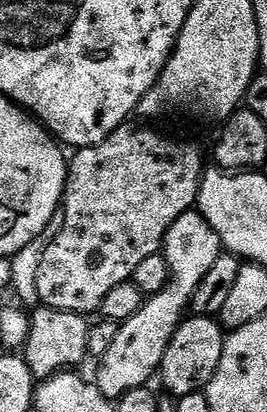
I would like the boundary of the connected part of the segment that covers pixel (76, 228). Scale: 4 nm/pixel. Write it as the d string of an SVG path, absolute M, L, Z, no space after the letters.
M122 124L102 143L71 154L62 202L64 226L52 242L45 244L42 259L36 262L34 293L40 296L40 305L71 313L99 314L102 299L106 299L109 291L118 287L118 283L131 281L134 271L138 271L145 259L163 250L164 236L172 224L183 213L193 212L206 172L199 147L188 141L175 141L156 129L132 124Z

